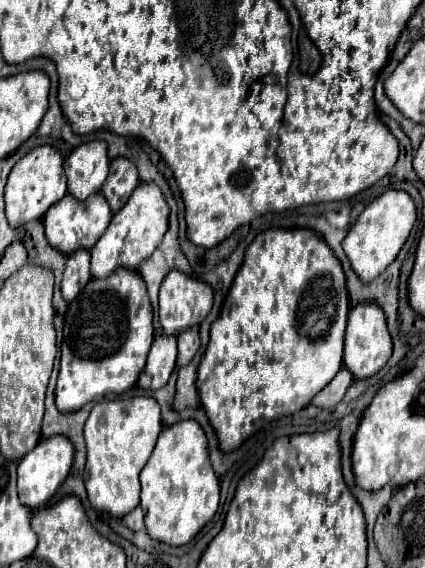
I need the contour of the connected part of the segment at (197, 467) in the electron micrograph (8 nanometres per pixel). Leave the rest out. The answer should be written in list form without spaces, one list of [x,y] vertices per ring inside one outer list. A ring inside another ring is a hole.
[[[181,420],[167,426],[140,473],[139,506],[145,512],[145,526],[153,540],[183,546],[215,516],[219,506],[219,480],[207,456],[207,438],[195,420]]]

